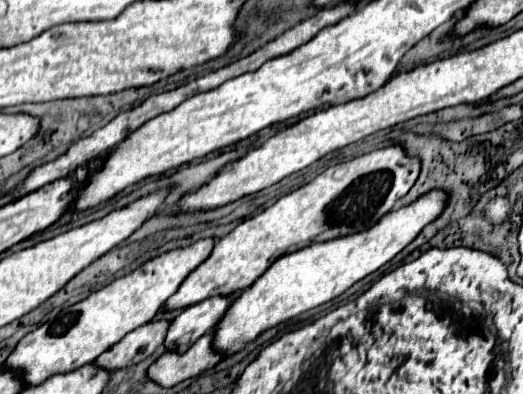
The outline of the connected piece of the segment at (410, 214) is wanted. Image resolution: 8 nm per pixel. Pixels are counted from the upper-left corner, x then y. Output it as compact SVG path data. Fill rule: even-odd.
M433 189L411 205L389 211L371 229L323 243L313 243L305 249L299 249L297 253L281 257L261 275L261 281L255 281L249 289L245 289L241 297L237 297L235 303L227 309L225 317L215 327L215 349L219 349L223 355L237 353L261 331L339 297L353 283L391 261L421 233L423 227L441 217L449 205L449 197L451 195L447 191Z

